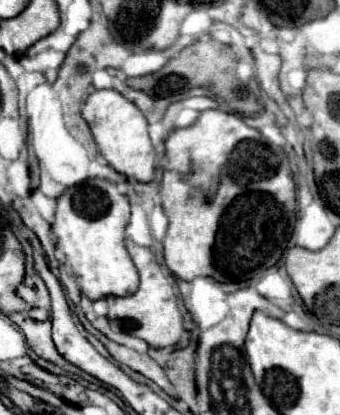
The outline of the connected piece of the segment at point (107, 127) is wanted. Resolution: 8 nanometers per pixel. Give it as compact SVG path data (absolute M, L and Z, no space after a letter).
M95 89L85 105L83 105L83 117L91 127L91 133L95 137L95 143L99 147L99 153L107 159L107 163L129 177L135 177L137 181L151 181L155 175L155 149L149 141L147 133L147 119L145 115L133 105L129 99L125 99L115 89Z

